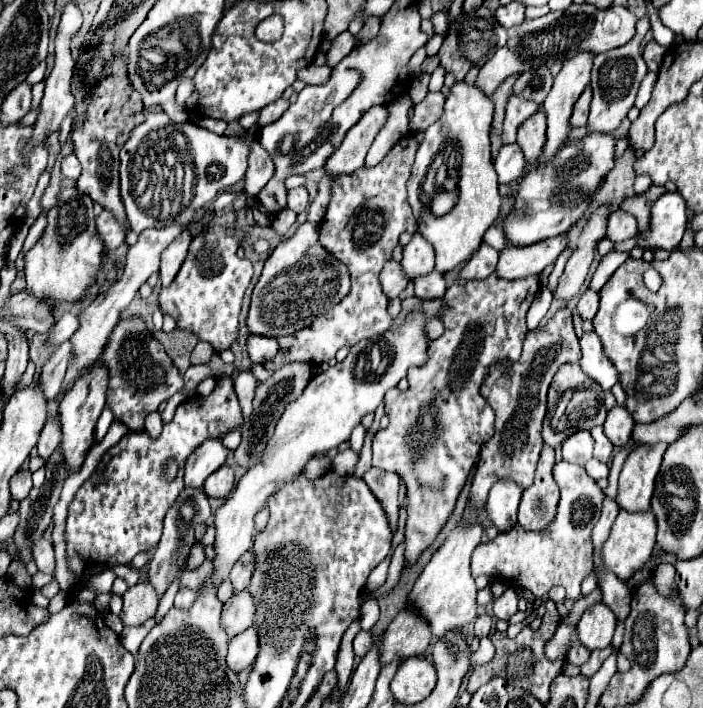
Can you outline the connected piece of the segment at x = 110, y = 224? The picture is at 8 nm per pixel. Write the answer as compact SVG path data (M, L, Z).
M101 212L97 216L97 234L99 234L99 240L101 240L105 252L117 250L125 240L125 236L123 236L125 230L119 228L119 224L111 216L111 212Z

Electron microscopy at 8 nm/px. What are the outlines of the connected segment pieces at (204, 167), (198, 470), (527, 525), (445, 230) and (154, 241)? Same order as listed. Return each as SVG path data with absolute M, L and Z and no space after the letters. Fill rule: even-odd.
M191 122L181 124L181 130L187 136L187 142L189 142L189 148L191 148L191 154L193 154L193 160L195 160L197 184L195 184L195 192L193 192L193 198L191 198L187 210L183 210L183 214L179 218L175 218L175 222L189 222L191 224L191 220L193 220L193 216L199 208L209 206L217 198L219 192L237 184L245 176L249 148L247 148L247 142L243 142L241 138L217 136L217 134L205 130L197 124L191 124Z
M209 438L191 454L185 462L185 484L193 488L201 488L205 478L213 474L219 466L225 464L229 450L223 446L221 438Z
M543 446L541 458L535 470L535 482L523 492L519 504L519 526L525 530L545 530L555 516L559 502L559 488L551 476L555 464L555 454L551 446Z
M465 80L455 82L445 100L443 116L423 132L423 142L419 144L415 154L411 178L427 176L431 162L441 150L445 150L445 146L451 146L457 150L457 154L461 154L457 204L445 216L423 214L419 222L419 232L435 248L435 270L441 274L465 262L479 248L485 230L495 222L499 214L501 196L497 190L497 172L491 162L491 142L489 142L493 106L495 106L493 100L487 94L483 94L475 84L469 84Z
M165 226L165 228L149 228L149 230L143 230L139 234L139 240L135 246L129 248L129 254L127 254L127 264L125 264L125 270L121 274L121 278L111 284L105 292L101 292L89 306L85 306L79 314L81 318L81 326L79 330L71 336L71 342L73 342L73 358L71 358L71 364L69 364L69 370L65 374L65 380L63 380L63 386L65 388L71 388L71 384L75 382L75 378L79 374L83 374L91 364L95 364L101 354L103 354L103 348L113 332L113 328L117 326L119 322L119 316L123 310L129 308L133 296L139 292L139 288L147 282L147 278L155 272L159 272L159 258L161 258L161 252L169 246L169 242L173 242L175 236L179 236L183 230L183 226Z

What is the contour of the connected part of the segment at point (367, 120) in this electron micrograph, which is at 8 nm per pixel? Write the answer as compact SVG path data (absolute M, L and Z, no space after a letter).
M373 106L345 136L343 144L325 162L325 170L331 174L351 174L363 166L367 150L377 132L387 122L387 106Z

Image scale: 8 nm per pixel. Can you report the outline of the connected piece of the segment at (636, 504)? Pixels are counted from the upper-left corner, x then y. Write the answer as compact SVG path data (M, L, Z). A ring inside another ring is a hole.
M665 442L659 444L639 444L625 460L619 474L619 494L617 502L623 510L645 512L651 506L651 496L655 488L655 476L661 466L661 458L667 450Z

